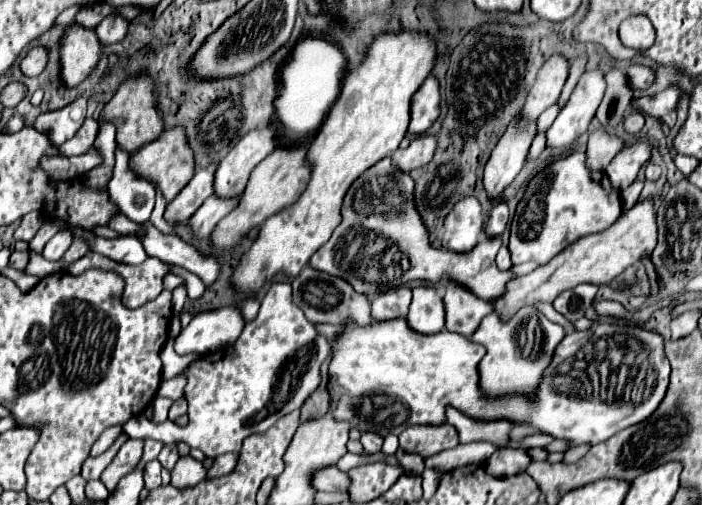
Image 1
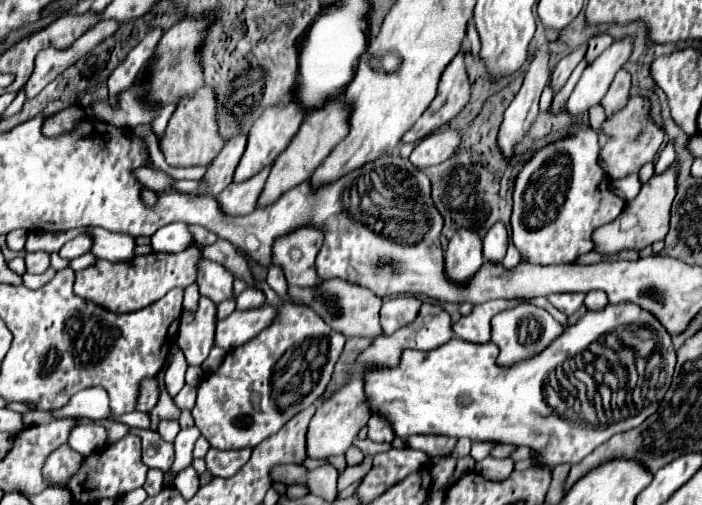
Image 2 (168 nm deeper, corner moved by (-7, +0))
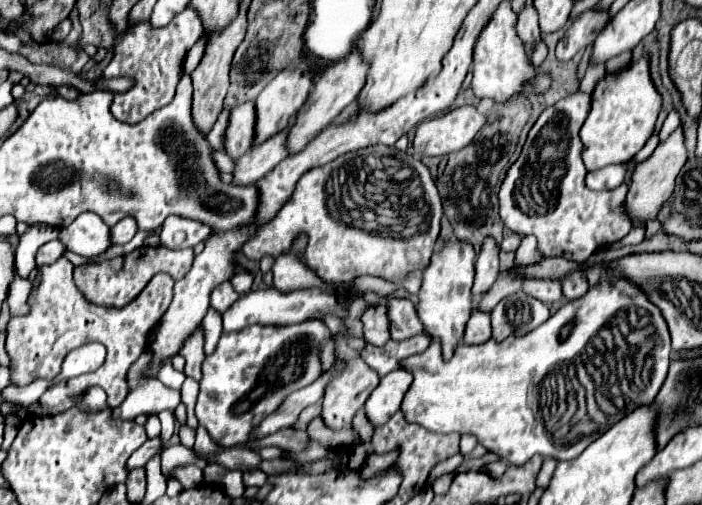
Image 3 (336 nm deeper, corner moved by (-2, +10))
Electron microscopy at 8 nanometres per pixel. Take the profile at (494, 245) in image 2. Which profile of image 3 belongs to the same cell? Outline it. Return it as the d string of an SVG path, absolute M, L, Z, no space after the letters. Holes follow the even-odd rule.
M489 239L487 243L483 243L483 249L475 261L473 297L479 299L483 293L487 293L497 277L499 277L499 245L493 239Z

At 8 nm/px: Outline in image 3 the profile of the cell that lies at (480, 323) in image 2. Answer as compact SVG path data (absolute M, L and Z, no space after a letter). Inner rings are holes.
M477 309L473 311L467 329L465 329L465 337L463 343L465 345L481 345L485 341L491 339L491 323L489 323L489 315L479 313Z

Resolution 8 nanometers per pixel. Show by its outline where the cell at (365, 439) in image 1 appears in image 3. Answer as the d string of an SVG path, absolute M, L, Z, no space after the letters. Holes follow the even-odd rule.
M397 369L381 377L379 385L373 389L371 397L365 403L365 413L375 427L383 425L385 421L391 419L391 415L399 411L411 381L413 375L407 369Z

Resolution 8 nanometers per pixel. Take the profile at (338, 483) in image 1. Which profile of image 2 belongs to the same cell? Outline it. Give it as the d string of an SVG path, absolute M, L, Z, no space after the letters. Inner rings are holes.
M280 465L280 467L274 467L272 471L272 477L274 481L282 481L286 485L304 485L304 481L308 479L308 469L304 465Z

